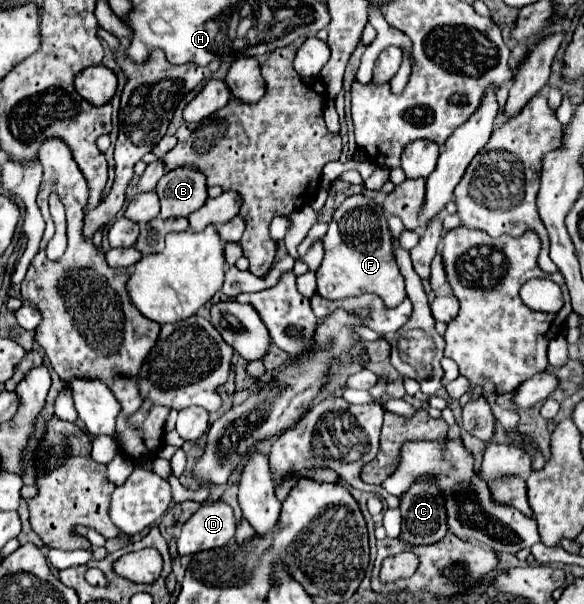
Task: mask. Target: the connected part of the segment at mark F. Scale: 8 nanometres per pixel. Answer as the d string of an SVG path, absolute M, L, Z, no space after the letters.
M348 196L334 212L324 244L324 260L316 270L318 294L328 300L376 292L386 308L396 308L406 298L404 276L392 256L392 234L388 230L388 214L368 196Z

